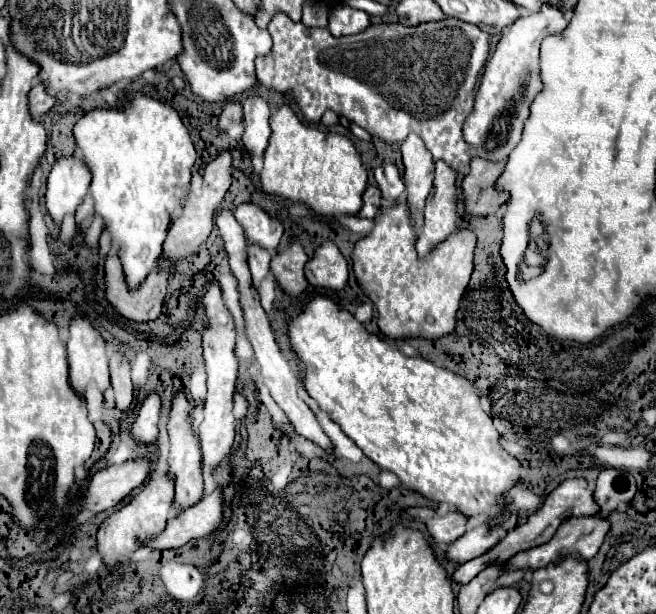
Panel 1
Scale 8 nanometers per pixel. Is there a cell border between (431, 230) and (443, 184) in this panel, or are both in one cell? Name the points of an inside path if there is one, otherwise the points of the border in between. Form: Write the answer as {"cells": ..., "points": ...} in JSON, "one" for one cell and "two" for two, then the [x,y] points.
{"cells":"one","points":[[438,207]]}

